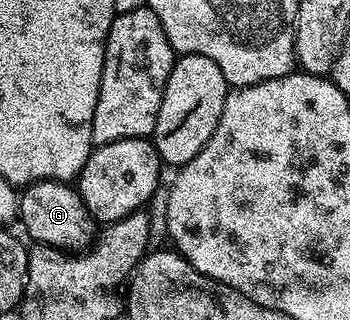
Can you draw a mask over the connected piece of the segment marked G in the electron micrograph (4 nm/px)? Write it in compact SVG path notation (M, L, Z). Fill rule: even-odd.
M41 179L39 183L29 184L20 195L20 223L21 226L26 226L26 231L34 243L46 243L49 247L58 247L67 253L85 252L96 239L96 220L88 213L77 190L66 181Z

